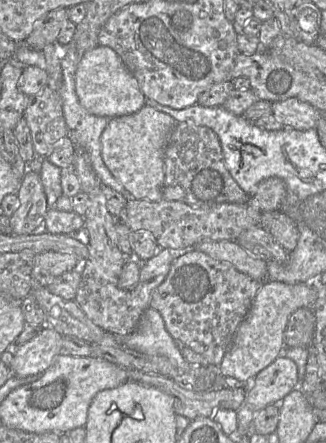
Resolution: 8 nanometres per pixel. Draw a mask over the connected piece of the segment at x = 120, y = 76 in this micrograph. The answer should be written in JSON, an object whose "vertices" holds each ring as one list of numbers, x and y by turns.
{"vertices":[[98,45,81,57,75,74,76,93,80,104,91,114,114,118,133,114,145,106,146,97,138,81,120,56,109,46]]}

